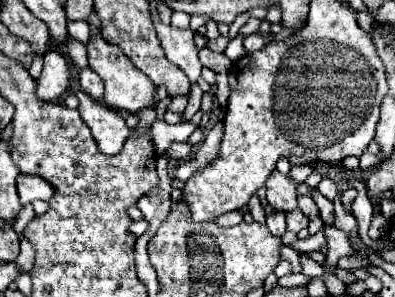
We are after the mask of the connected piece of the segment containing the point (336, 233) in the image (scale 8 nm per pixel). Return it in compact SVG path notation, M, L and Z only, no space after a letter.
M324 224L324 236L328 240L328 251L322 268L326 274L334 275L333 268L337 267L339 258L346 256L346 252L348 256L352 256L352 248L346 246L346 234L328 224Z

